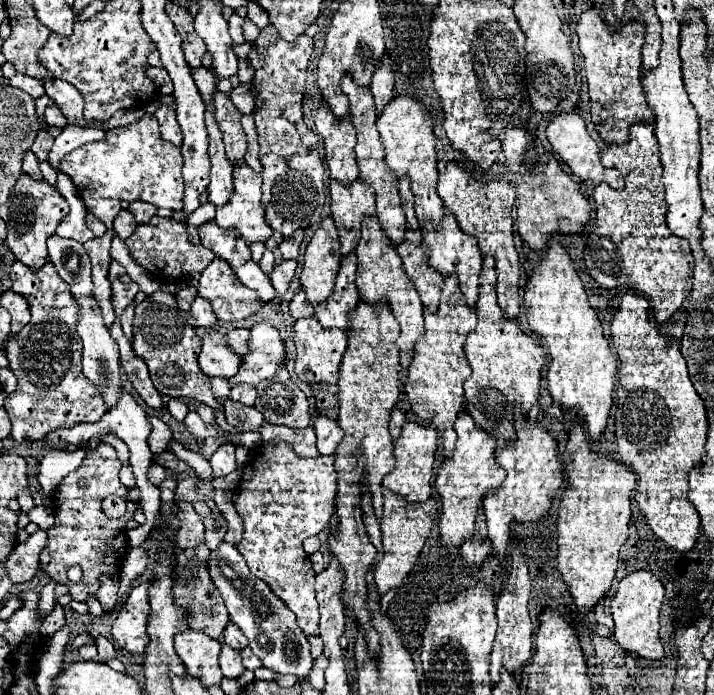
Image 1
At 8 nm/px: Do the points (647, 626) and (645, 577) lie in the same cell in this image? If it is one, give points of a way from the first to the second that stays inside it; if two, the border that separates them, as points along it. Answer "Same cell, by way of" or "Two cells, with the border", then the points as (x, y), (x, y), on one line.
Same cell, by way of (646, 602)

